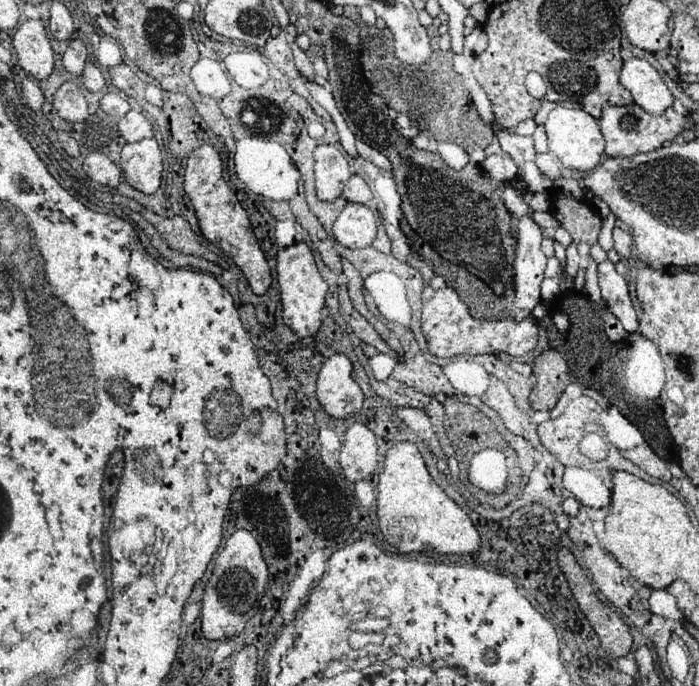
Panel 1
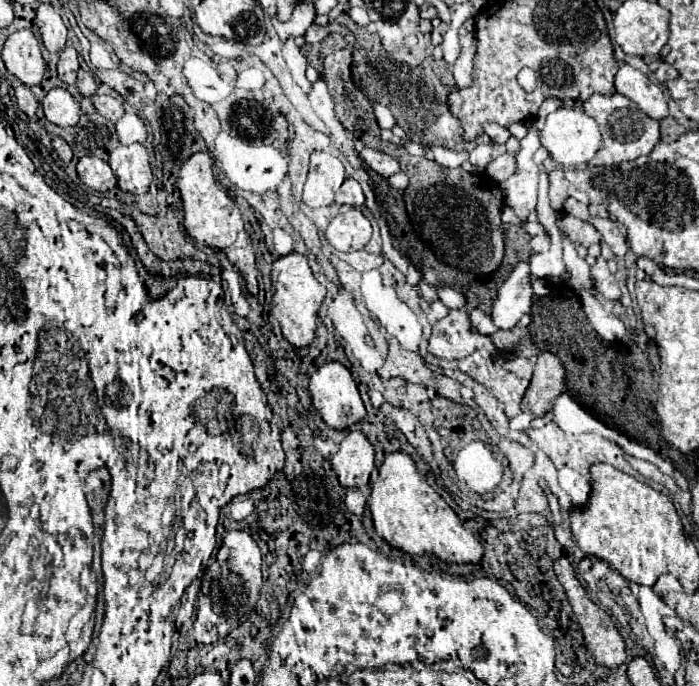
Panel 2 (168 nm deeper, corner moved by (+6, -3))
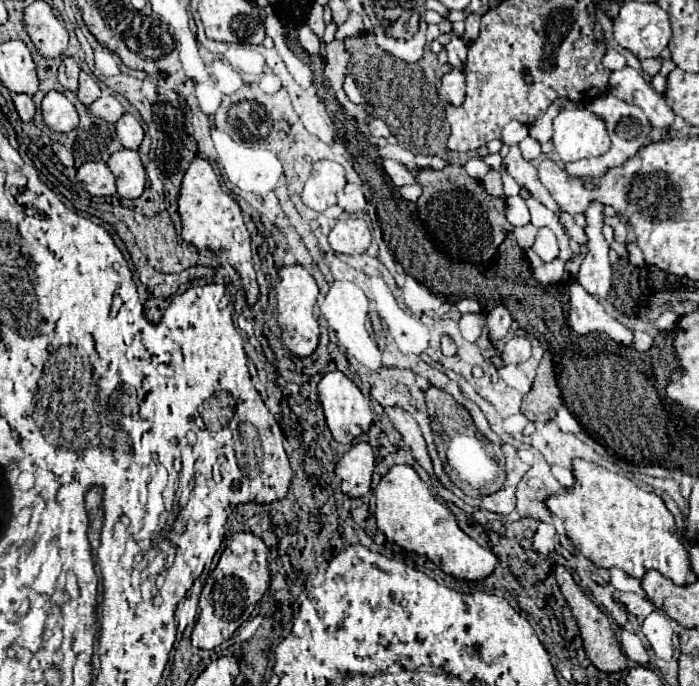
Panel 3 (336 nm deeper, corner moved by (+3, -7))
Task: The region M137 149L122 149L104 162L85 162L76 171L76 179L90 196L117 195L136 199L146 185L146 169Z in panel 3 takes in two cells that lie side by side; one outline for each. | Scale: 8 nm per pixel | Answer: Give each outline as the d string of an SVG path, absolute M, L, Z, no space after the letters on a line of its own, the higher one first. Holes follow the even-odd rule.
M122 149L107 160L107 166L116 180L116 195L121 199L136 199L146 185L146 169L137 149Z
M85 162L76 171L76 179L90 196L106 197L116 194L116 180L104 162Z

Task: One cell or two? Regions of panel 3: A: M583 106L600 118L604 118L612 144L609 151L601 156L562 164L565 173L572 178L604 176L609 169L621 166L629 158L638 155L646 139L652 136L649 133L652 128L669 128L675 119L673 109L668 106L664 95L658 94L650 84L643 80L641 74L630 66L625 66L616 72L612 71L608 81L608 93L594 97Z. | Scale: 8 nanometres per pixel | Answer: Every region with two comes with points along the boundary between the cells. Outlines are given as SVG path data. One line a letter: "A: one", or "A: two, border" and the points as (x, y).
A: two, border (608, 93), (612, 93), (620, 99), (636, 105), (652, 127)

